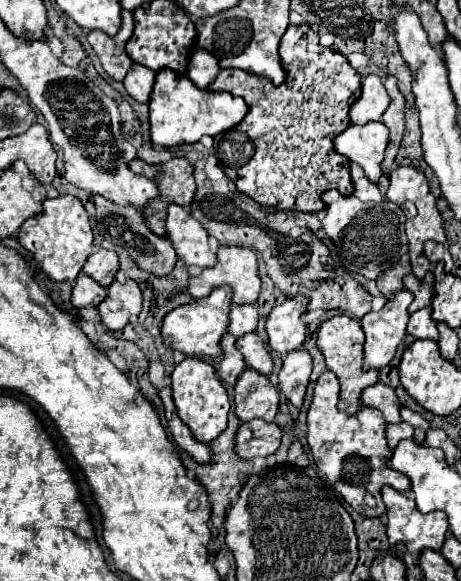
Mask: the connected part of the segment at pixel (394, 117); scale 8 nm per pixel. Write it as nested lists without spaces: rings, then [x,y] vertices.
[[[393,75],[385,77],[385,89],[387,89],[389,97],[391,97],[391,105],[383,113],[383,123],[389,129],[389,145],[387,145],[387,151],[385,151],[383,171],[389,173],[389,167],[391,167],[393,159],[395,159],[395,153],[397,153],[401,137],[403,137],[403,129],[405,129],[405,121],[403,121],[405,99],[403,99],[401,91],[397,89],[397,79]]]

